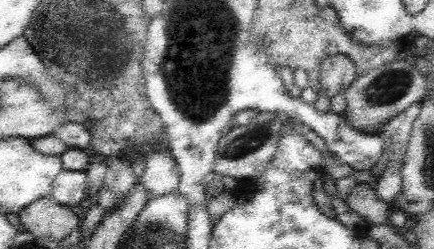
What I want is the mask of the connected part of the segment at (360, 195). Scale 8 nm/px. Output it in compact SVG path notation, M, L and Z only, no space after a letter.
M356 183L350 189L346 203L350 209L363 216L367 222L384 224L389 220L388 211L393 206L384 200L380 200L373 187L373 183Z

